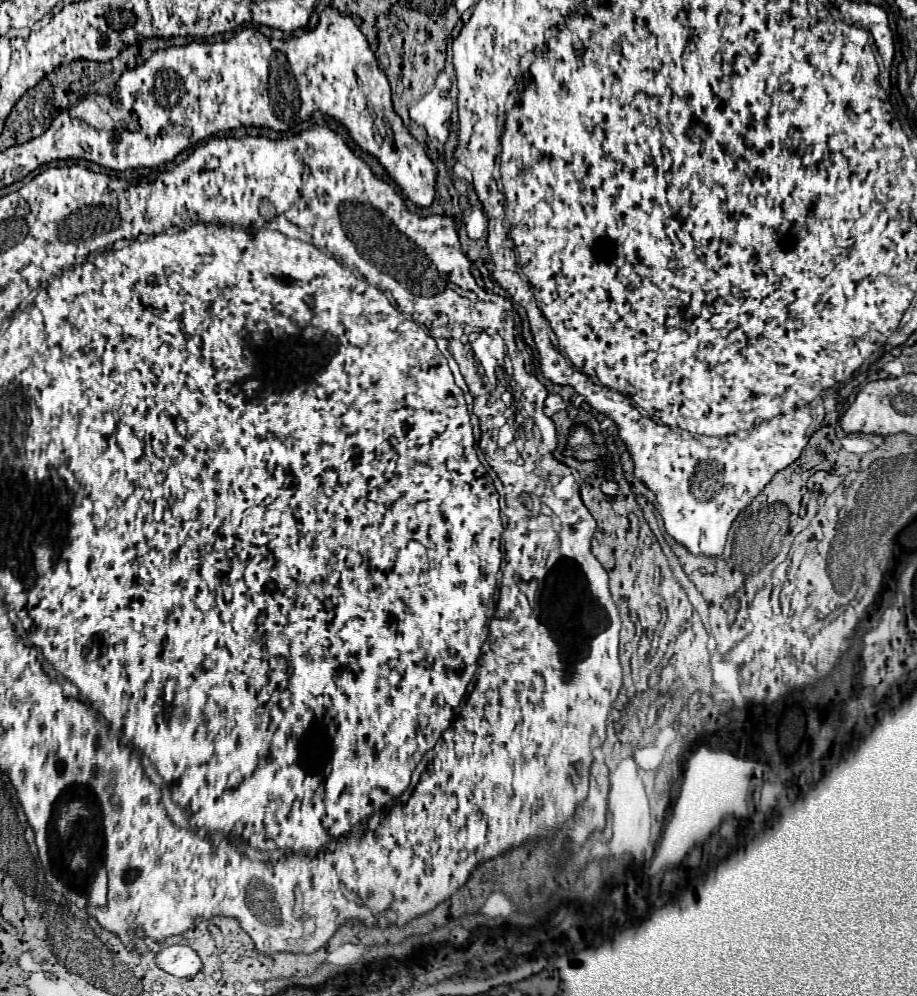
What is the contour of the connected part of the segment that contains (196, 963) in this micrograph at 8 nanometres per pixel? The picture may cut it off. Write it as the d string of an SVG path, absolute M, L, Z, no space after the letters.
M182 944L162 948L156 954L156 964L164 972L168 972L176 978L190 978L190 976L198 974L202 968L198 954L190 946L182 946Z

